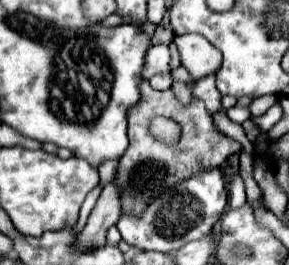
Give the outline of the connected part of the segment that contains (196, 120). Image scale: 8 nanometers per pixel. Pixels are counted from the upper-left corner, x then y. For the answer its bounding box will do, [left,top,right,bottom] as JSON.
[117,80,241,214]

